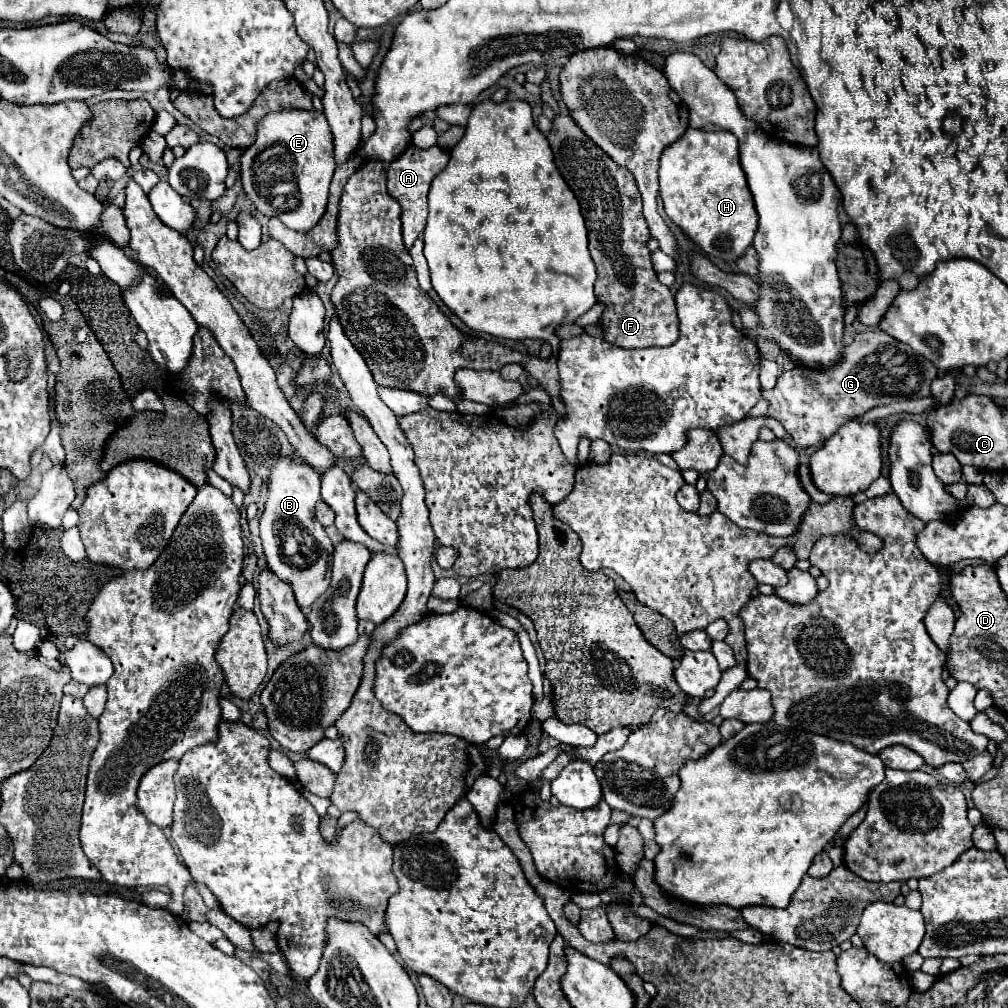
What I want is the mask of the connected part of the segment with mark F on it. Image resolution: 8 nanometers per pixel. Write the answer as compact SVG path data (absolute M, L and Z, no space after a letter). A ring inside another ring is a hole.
M556 115L546 139L552 147L556 167L574 191L586 219L588 249L598 269L594 291L598 303L604 305L598 321L604 339L624 349L672 345L680 337L674 295L658 281L652 267L650 251L646 249L650 233L642 217L642 197L634 175L614 163L570 115Z

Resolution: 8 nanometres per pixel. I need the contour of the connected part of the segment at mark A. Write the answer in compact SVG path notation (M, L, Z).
M410 145L396 161L390 163L388 167L388 193L400 203L402 207L402 237L406 249L412 247L414 239L422 233L426 225L426 215L428 215L428 189L432 179L448 165L448 151L440 147L430 147L430 149L420 149L416 145Z

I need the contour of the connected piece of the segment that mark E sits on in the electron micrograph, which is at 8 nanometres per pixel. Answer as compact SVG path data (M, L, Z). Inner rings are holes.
M280 109L268 113L256 125L256 141L240 155L242 189L254 211L278 217L294 231L312 229L324 215L334 169L332 133L324 113L314 109Z

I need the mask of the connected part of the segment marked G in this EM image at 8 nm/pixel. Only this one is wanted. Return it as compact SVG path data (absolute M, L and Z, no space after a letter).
M864 331L854 337L850 345L846 345L842 357L836 365L830 369L810 369L810 367L794 367L790 371L784 371L778 377L778 383L770 391L762 391L762 397L768 401L766 417L774 417L782 427L792 435L794 443L800 447L814 447L824 443L840 425L844 425L848 419L854 419L858 415L864 415L866 411L888 405L892 401L906 401L914 397L928 397L930 395L930 383L934 381L938 369L932 361L922 359L916 355L908 345L896 341L894 337L886 335L884 331Z

